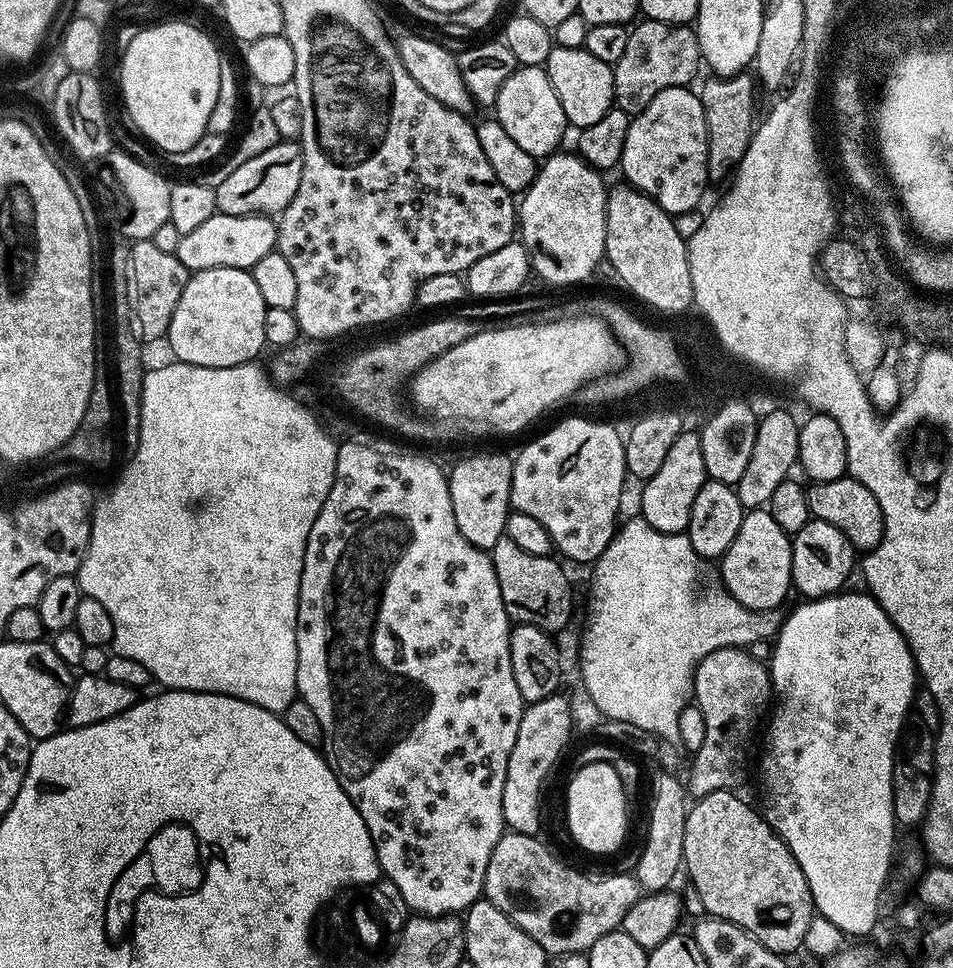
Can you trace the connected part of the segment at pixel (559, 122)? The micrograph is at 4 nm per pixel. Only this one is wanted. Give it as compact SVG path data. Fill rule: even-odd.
M517 67L516 72L506 78L502 90L498 90L494 116L502 130L506 130L526 154L537 158L553 155L563 145L560 143L564 140L564 131L570 128L562 102L558 102L558 94L554 94L554 86L543 67Z

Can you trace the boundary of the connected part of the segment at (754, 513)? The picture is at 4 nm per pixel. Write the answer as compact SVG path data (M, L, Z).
M767 507L745 511L742 526L738 526L738 534L734 534L734 542L730 542L719 564L719 579L725 590L750 610L779 608L793 591L792 536L774 522Z

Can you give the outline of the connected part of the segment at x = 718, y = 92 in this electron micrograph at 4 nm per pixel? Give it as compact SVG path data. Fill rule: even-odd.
M751 71L739 72L737 76L725 76L723 78L711 78L698 88L698 95L702 102L702 110L706 114L706 130L708 131L708 179L716 182L724 175L727 177L730 170L735 169L736 165L746 154L746 150L752 141L754 131L754 119L756 108L752 105L752 84L754 88L754 76Z

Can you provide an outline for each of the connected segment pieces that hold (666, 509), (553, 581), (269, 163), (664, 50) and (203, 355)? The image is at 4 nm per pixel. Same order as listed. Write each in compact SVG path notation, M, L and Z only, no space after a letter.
M685 430L670 446L662 467L655 472L654 478L643 481L640 492L639 515L644 517L654 530L674 534L687 533L690 522L690 510L694 510L694 498L698 498L698 490L702 490L705 480L708 479L706 462L702 458L702 442L699 431Z
M506 535L492 547L490 555L498 574L504 609L513 625L538 626L549 634L557 634L567 626L568 619L572 616L572 588L568 585L567 574L560 569L559 559L526 554L526 550L521 550L516 543L510 542Z
M281 139L279 144L270 146L258 158L242 162L222 186L216 190L216 207L231 216L272 216L283 212L292 201L302 178L304 151L295 139Z
M641 19L629 31L626 51L612 70L615 107L621 108L630 118L637 116L658 94L662 94L662 90L691 85L699 68L702 68L700 47L691 27Z
M211 268L194 272L188 277L186 290L182 290L182 298L178 298L178 310L174 310L174 318L170 318L167 338L170 345L174 346L174 354L181 364L207 368L247 364L255 361L260 351L265 351L264 323L267 309L251 271L243 268Z

